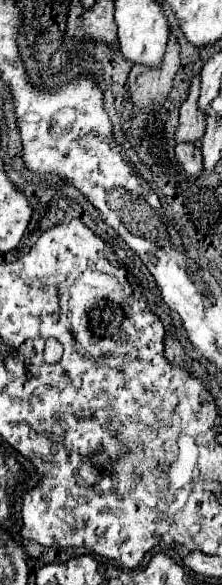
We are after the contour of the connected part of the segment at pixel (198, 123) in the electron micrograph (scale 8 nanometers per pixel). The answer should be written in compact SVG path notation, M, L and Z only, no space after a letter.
M199 73L191 79L191 87L189 87L189 97L187 101L181 105L181 117L179 117L179 127L177 127L177 141L199 141L205 133L205 113L201 113L201 109L197 107L197 99L199 99L199 83L201 77Z

